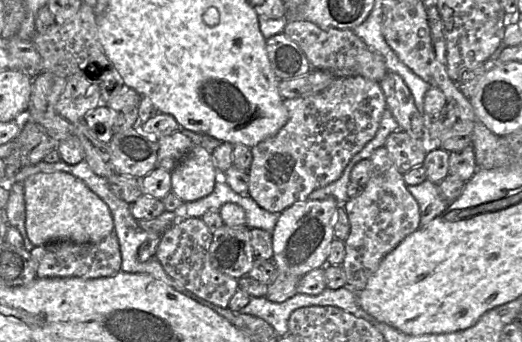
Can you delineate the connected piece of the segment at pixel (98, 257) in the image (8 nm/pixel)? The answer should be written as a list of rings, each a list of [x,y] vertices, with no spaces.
[[[114,230],[97,243],[79,244],[71,241],[55,240],[35,246],[30,253],[36,263],[36,275],[38,278],[78,277],[95,279],[112,276],[121,269],[119,241]]]

